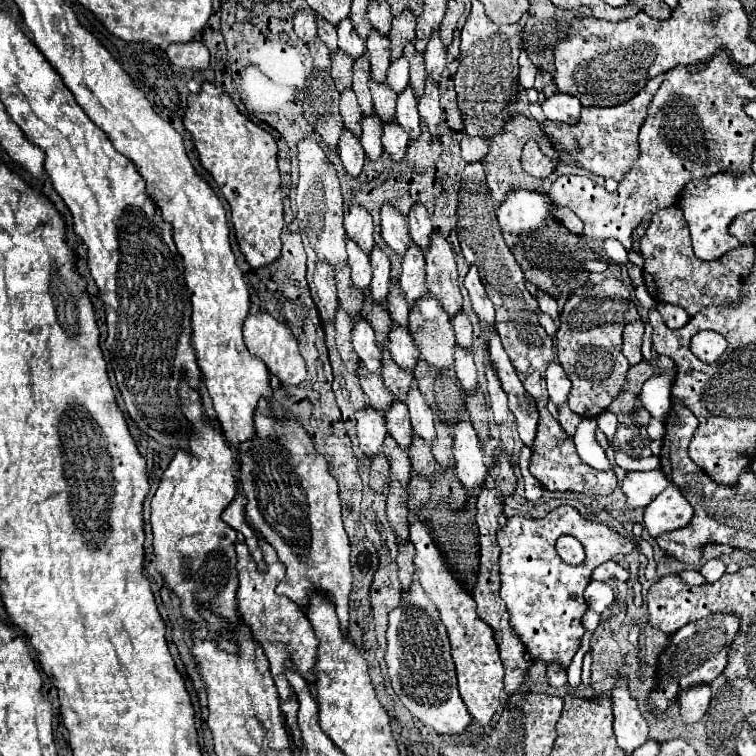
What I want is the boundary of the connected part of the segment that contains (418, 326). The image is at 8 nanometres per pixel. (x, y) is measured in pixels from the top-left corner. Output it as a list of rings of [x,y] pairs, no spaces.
[[[431,296],[413,304],[409,314],[409,334],[425,360],[437,372],[449,372],[455,366],[455,334],[451,318]]]

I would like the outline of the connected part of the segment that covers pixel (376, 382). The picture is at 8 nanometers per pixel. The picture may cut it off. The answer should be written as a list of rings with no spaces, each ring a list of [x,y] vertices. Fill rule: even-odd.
[[[359,368],[359,382],[369,398],[371,408],[389,408],[393,404],[393,396],[389,396],[389,390],[385,388],[381,376],[373,376],[371,372]]]

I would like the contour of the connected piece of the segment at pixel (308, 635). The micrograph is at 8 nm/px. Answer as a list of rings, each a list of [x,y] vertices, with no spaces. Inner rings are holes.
[[[257,532],[259,538],[259,548],[263,552],[263,560],[267,564],[265,572],[259,572],[255,562],[251,560],[251,554],[247,550],[247,544],[237,540],[235,542],[235,552],[237,552],[237,578],[239,578],[239,588],[237,588],[237,608],[241,614],[241,620],[245,620],[245,624],[249,624],[253,638],[259,640],[259,644],[265,650],[265,656],[269,658],[271,664],[271,674],[279,692],[279,700],[281,700],[281,710],[285,714],[285,720],[291,728],[293,740],[295,744],[299,744],[299,732],[297,732],[297,698],[293,696],[293,688],[289,686],[287,678],[285,678],[285,668],[283,662],[287,656],[293,658],[297,672],[309,682],[313,684],[313,664],[315,664],[315,648],[317,648],[317,638],[313,634],[313,626],[309,624],[305,612],[301,606],[297,606],[293,600],[279,596],[275,592],[277,582],[285,576],[285,568],[281,566],[281,562],[277,560],[277,554],[273,550],[273,546]]]

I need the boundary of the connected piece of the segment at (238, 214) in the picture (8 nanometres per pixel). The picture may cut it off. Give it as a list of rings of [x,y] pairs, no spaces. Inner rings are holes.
[[[203,82],[197,94],[189,94],[183,124],[193,136],[203,168],[211,172],[223,198],[231,206],[235,236],[245,260],[253,268],[271,264],[279,258],[279,236],[283,228],[281,178],[277,170],[275,138],[245,118],[233,104],[231,96],[211,82]]]

